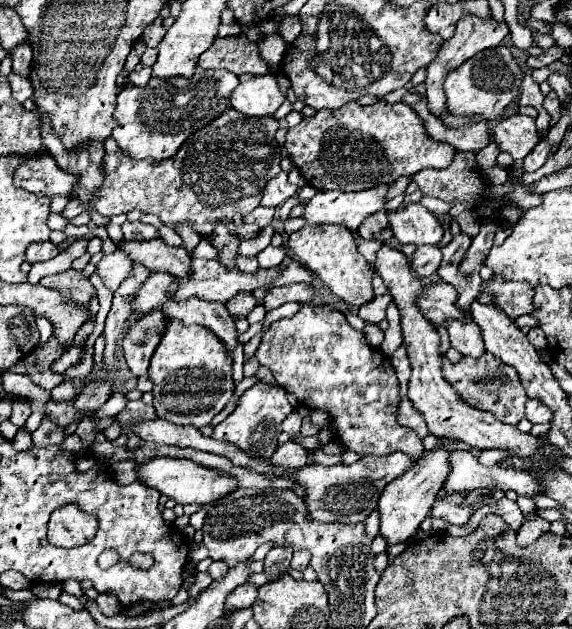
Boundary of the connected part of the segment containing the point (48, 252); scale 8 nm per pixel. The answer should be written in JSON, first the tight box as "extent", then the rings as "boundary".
{"extent":[27,241,59,263],"boundary":[[[43,241],[43,243],[31,243],[27,247],[27,263],[41,263],[47,259],[53,259],[59,253],[59,247],[53,245],[51,241]]]}

